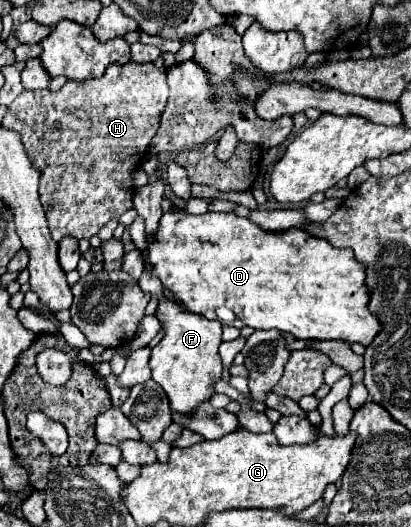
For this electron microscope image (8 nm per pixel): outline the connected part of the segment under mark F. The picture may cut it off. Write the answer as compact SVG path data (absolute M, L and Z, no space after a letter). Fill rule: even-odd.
M142 274L138 284L146 294L158 298L156 318L164 332L162 340L152 348L150 354L152 380L158 382L168 394L172 410L190 414L200 402L208 400L214 394L210 386L222 374L222 360L218 354L218 348L222 344L222 324L218 320L208 320L202 314L192 314L174 300L166 298L164 290L160 288L158 280L152 278L152 274Z

